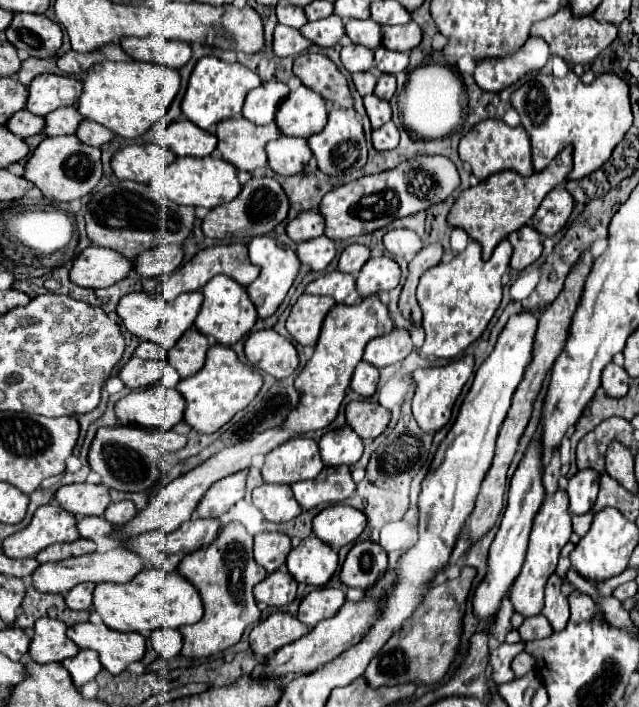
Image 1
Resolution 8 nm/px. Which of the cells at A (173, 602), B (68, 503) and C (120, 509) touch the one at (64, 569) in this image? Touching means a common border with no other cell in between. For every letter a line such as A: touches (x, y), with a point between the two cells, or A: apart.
A: touches (119, 582)
B: apart
C: apart

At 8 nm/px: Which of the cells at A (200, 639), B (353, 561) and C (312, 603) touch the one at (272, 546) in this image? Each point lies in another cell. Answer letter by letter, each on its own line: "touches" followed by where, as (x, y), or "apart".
A: touches (255, 558)
B: apart
C: apart

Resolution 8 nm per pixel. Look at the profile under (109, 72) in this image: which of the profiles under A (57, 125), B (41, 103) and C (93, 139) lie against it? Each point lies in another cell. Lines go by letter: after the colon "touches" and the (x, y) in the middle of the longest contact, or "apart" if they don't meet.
A: touches (79, 112)
B: touches (81, 91)
C: touches (100, 124)

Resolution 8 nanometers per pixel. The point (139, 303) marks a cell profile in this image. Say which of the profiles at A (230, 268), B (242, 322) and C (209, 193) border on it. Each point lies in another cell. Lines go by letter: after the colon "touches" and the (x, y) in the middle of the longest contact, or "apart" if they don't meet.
A: touches (174, 297)
B: touches (201, 306)
C: apart

